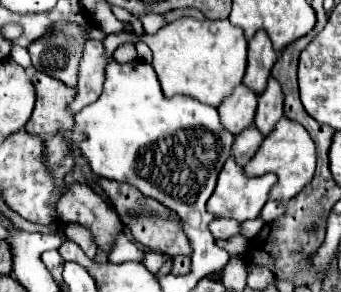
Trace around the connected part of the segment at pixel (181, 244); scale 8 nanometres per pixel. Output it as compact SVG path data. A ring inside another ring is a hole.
M99 177L97 183L107 193L107 197L111 199L121 223L131 231L131 235L137 243L141 243L147 249L161 251L163 255L169 255L169 257L191 255L191 245L189 245L189 239L185 237L185 233L181 229L181 221L177 221L177 217L173 217L169 213L169 209L165 209L161 203L145 197L141 191L133 189L133 185L129 185L129 183L109 181L103 177Z

